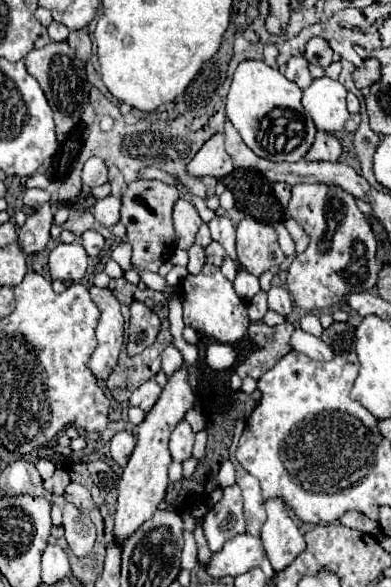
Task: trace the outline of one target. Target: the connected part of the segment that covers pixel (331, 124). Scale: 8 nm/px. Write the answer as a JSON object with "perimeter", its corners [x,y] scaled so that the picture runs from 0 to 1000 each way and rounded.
{"perimeter":[[[821,131],[801,135],[801,141],[775,155],[775,182],[816,223],[867,227],[898,199],[882,165],[887,152],[867,138]]]}

